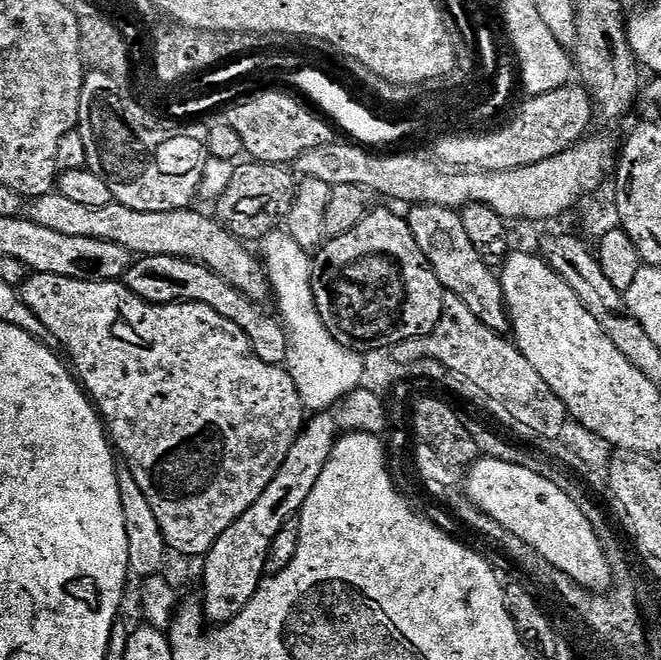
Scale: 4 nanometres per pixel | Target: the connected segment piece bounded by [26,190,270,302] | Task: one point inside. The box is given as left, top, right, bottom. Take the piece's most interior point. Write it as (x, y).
(182, 233)

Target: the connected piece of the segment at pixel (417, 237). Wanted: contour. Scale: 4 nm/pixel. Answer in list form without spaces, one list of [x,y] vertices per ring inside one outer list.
[[[417,204],[409,207],[406,219],[414,240],[426,254],[428,267],[434,270],[438,282],[445,292],[453,292],[474,315],[482,318],[490,330],[504,334],[509,331],[508,307],[504,304],[504,291],[500,285],[497,273],[488,269],[489,261],[476,249],[474,242],[466,235],[466,226],[462,226],[460,212],[454,208],[443,208],[433,204]]]

